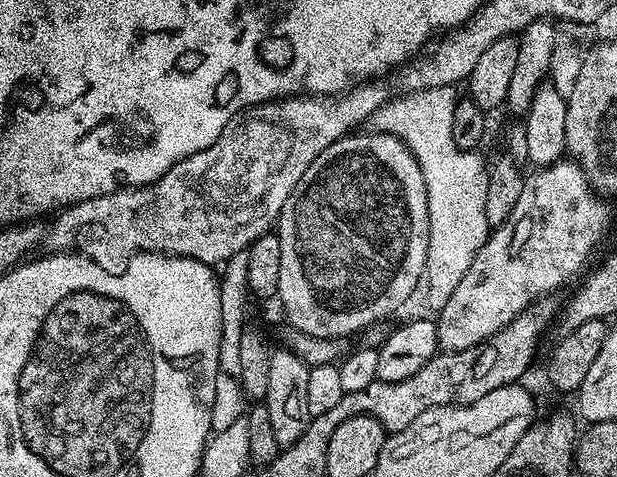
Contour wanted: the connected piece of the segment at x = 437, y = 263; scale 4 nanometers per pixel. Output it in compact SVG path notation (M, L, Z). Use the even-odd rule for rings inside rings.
M453 86L418 90L391 97L364 126L371 134L391 134L412 152L424 176L428 196L428 256L424 275L424 290L431 311L437 312L448 304L448 296L456 292L464 272L472 268L472 260L492 233L486 215L488 200L488 166L474 150L462 150L452 140L452 112L456 112L459 91Z

